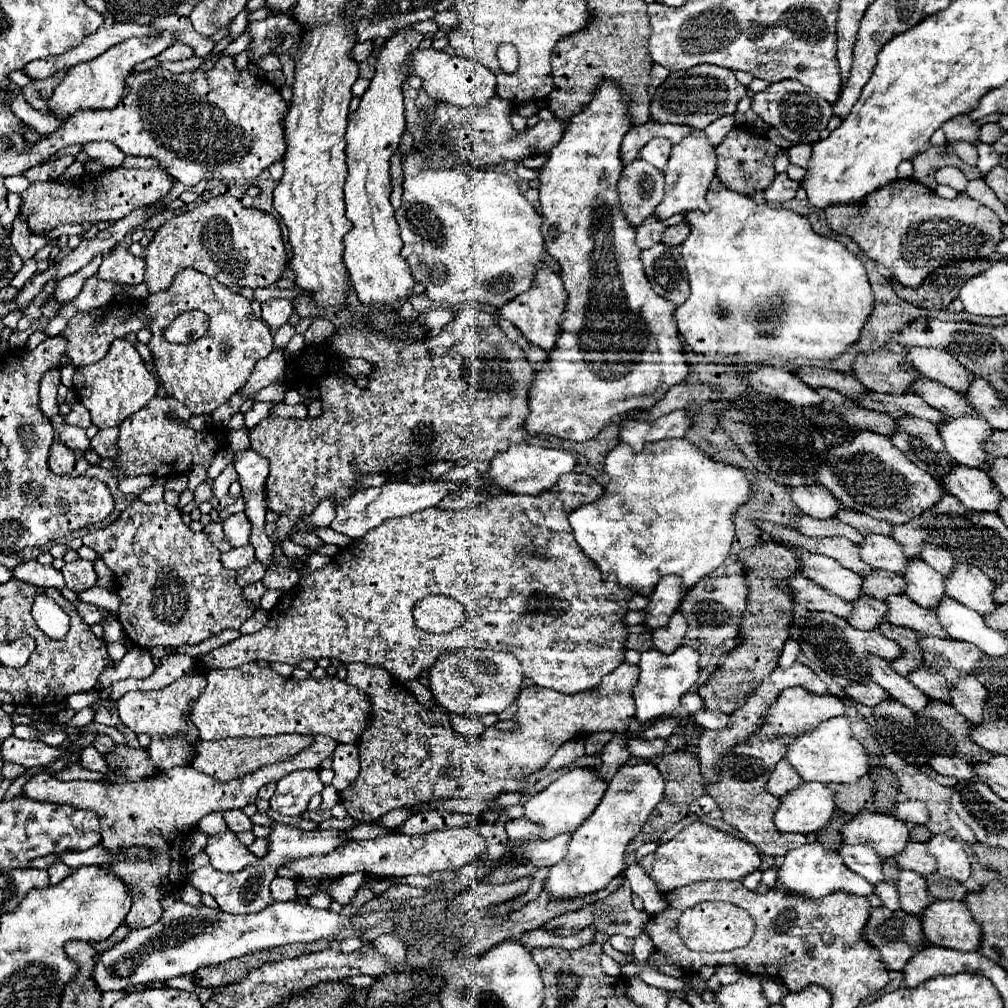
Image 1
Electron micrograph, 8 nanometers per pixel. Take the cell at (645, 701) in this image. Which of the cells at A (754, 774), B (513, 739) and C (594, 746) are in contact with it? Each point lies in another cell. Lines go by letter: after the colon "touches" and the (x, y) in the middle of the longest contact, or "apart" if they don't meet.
A: apart
B: touches (632, 690)
C: apart

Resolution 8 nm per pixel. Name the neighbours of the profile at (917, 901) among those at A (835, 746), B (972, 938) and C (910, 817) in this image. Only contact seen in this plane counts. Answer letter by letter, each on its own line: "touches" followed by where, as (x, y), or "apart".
A: apart
B: touches (925, 907)
C: apart

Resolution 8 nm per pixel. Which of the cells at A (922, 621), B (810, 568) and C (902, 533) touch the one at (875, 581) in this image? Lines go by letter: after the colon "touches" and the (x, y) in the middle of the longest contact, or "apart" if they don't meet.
A: touches (892, 594)
B: touches (861, 585)
C: apart

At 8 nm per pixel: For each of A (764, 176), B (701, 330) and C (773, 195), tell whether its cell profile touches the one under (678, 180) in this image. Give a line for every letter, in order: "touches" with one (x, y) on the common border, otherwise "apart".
A: touches (715, 161)
B: touches (701, 209)
C: apart

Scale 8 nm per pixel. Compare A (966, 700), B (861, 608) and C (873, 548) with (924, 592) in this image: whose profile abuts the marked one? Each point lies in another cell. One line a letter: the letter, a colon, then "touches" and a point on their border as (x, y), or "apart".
A: apart
B: apart
C: touches (905, 567)

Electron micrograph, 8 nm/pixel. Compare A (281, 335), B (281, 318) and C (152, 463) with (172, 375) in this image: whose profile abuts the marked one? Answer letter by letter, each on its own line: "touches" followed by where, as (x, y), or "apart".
A: touches (273, 340)
B: touches (266, 325)
C: touches (181, 403)

